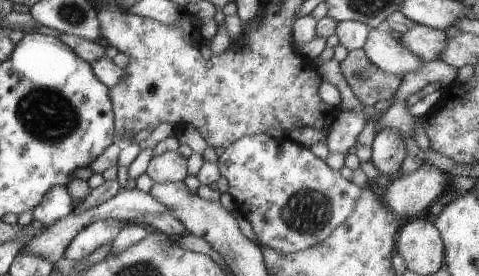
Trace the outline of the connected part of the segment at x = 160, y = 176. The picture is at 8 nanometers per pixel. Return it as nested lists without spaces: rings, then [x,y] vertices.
[[[177,150],[153,156],[144,172],[155,183],[183,181],[187,175],[186,158]]]

